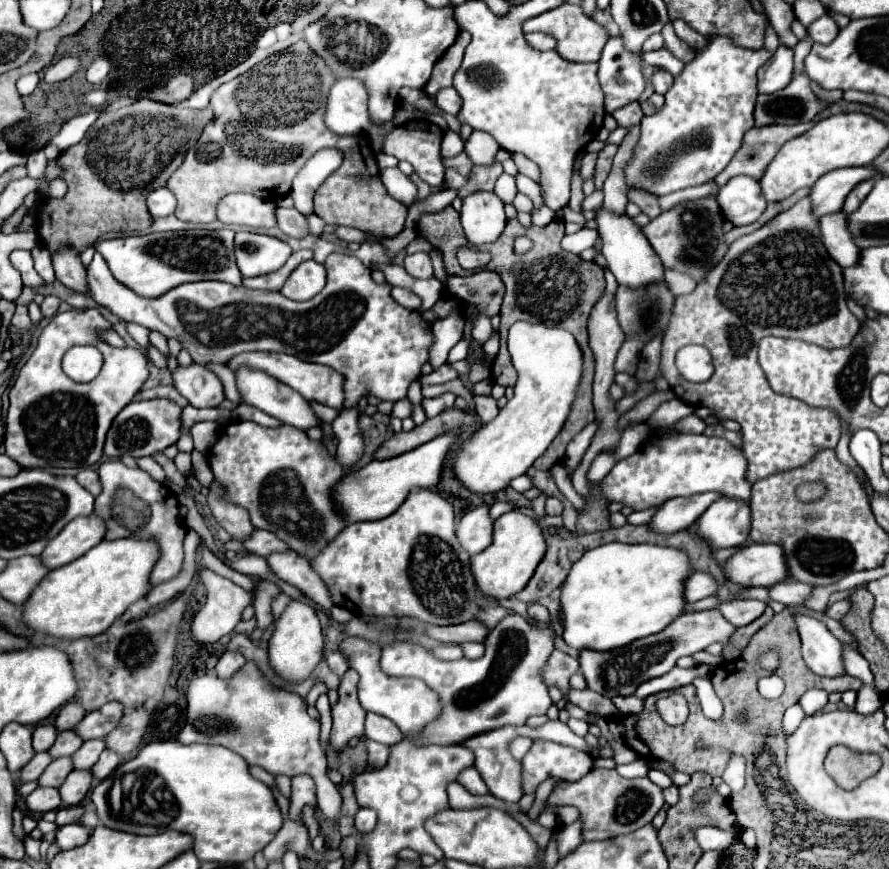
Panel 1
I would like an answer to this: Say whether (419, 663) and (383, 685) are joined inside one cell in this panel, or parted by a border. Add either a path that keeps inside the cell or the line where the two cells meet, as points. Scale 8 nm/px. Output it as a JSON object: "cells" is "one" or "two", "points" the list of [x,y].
{"cells":"two","points":[[381,649],[379,665],[384,674],[393,677],[420,679],[439,696],[440,715],[435,720],[432,720],[422,731],[407,738]]}

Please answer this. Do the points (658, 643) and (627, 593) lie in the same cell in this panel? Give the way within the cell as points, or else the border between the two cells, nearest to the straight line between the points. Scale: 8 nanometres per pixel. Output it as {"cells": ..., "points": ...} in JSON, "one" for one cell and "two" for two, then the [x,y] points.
{"cells":"two","points":[[579,651],[612,651],[620,649],[640,638],[659,634],[683,613]]}

